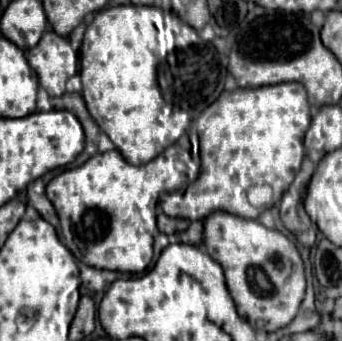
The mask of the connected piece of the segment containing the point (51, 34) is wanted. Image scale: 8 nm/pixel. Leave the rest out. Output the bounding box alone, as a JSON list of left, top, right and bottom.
[27,29,77,97]

